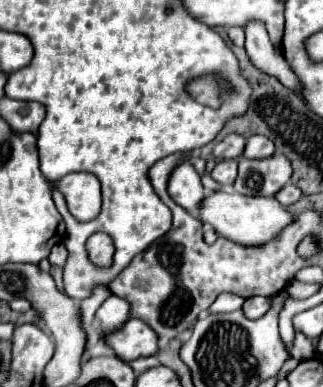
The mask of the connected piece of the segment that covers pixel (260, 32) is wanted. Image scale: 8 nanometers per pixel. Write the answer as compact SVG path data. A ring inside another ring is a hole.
M248 22L244 26L245 32L245 50L252 60L252 64L272 76L276 76L284 86L292 88L292 90L300 90L298 78L292 74L290 66L286 64L286 60L274 52L272 42L268 38L266 26L264 22Z

